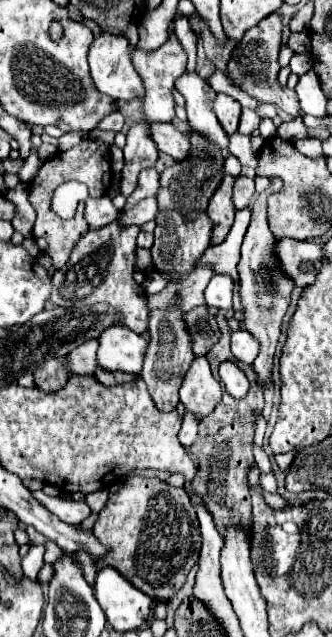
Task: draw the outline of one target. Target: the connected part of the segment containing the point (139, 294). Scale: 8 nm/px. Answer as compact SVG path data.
M115 220L113 224L85 232L79 242L73 246L69 262L53 274L53 290L47 300L49 306L61 308L79 308L107 302L115 308L115 324L127 326L137 334L147 332L147 294L133 280L135 260L137 260L137 234L139 228L121 228Z

